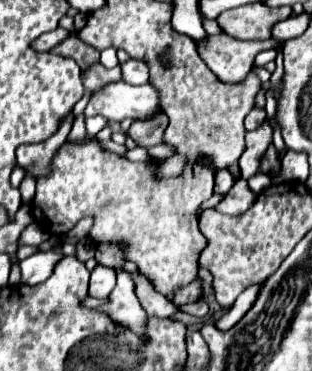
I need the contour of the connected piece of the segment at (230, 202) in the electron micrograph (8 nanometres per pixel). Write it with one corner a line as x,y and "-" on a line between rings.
240,177
236,185
228,191
226,199
220,205
216,205
216,209
226,215
240,215
246,209
250,209
250,205
254,203
256,203
256,193
252,193
252,189
248,187
248,181

